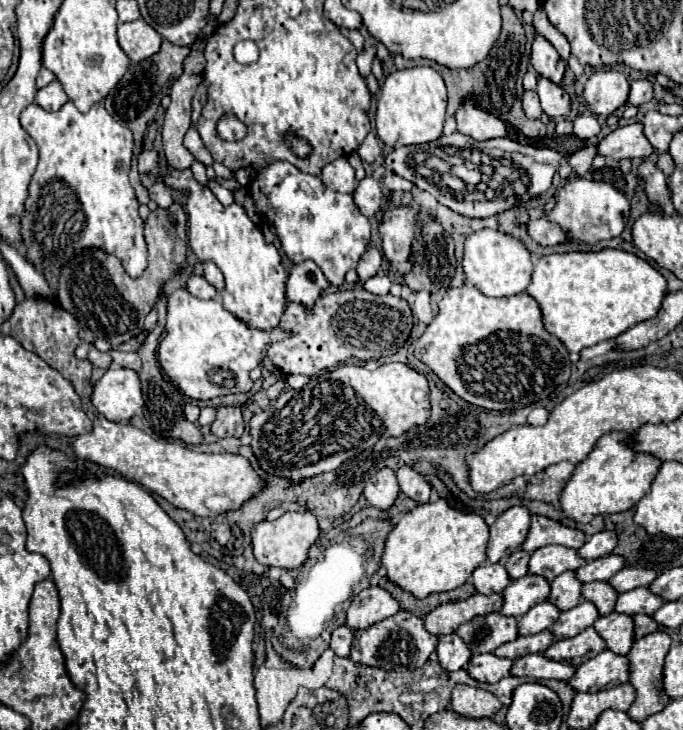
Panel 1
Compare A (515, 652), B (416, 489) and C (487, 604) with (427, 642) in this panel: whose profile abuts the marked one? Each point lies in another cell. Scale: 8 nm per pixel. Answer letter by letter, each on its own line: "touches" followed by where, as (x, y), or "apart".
A: apart
B: apart
C: touches (427, 630)

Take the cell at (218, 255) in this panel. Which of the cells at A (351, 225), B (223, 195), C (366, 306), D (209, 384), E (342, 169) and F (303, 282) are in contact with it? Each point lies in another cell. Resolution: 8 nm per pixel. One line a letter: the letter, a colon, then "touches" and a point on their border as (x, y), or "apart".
A: touches (280, 251)
B: touches (218, 199)
C: touches (281, 314)
D: touches (240, 319)
E: apart
F: touches (284, 286)

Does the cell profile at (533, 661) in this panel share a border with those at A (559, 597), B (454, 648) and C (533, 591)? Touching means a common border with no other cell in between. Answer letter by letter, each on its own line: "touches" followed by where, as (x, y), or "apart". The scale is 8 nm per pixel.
A: apart
B: apart
C: apart

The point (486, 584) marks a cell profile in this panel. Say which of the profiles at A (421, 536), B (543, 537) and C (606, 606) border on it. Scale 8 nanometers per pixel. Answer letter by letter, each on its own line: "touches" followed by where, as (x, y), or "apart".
A: touches (473, 570)
B: apart
C: apart

